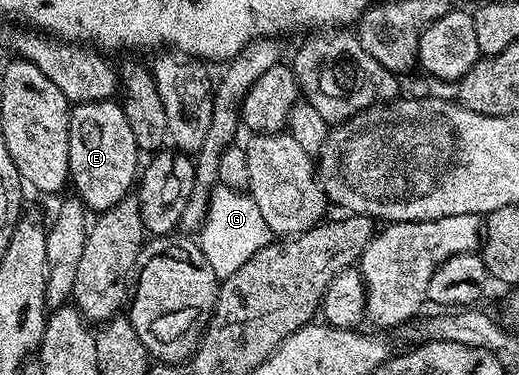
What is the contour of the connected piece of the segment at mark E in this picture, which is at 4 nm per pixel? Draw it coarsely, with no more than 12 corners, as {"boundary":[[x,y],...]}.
{"boundary":[[117,100],[70,110],[73,192],[90,211],[135,188],[140,150]]}

